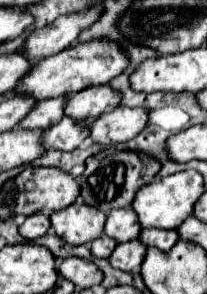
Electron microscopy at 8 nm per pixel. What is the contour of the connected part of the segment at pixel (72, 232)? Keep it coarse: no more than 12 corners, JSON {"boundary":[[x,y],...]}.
{"boundary":[[82,200],[50,214],[70,244],[102,236],[106,214]]}

